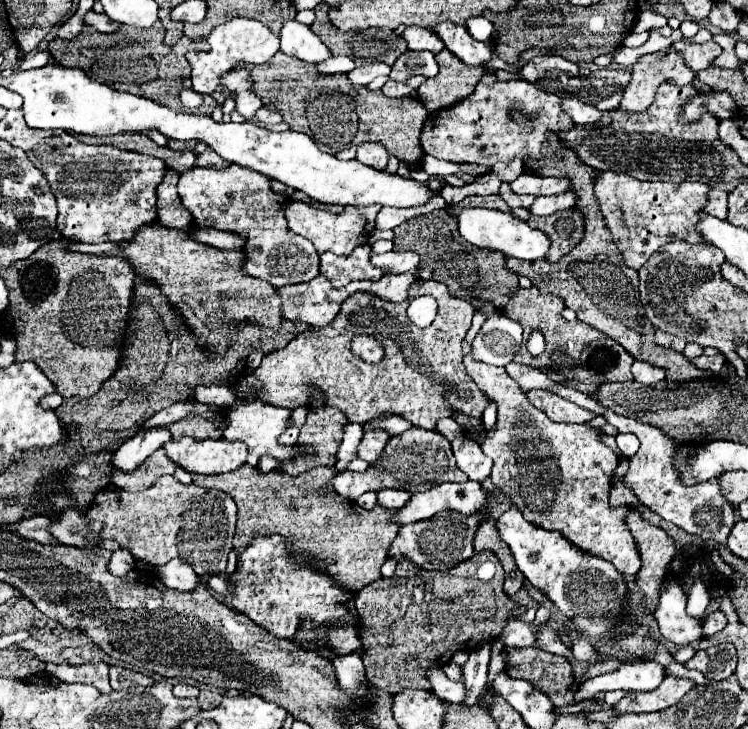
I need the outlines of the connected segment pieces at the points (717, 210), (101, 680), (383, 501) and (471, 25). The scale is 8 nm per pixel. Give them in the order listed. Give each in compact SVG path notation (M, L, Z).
M712 189L712 193L708 193L708 203L704 205L704 213L714 215L718 219L726 219L726 213L728 213L728 193L720 191L720 189Z
M90 663L90 665L46 665L46 671L50 675L56 675L56 679L64 683L86 683L94 685L100 693L110 693L112 687L108 683L108 665L104 663Z
M382 489L378 493L378 505L384 509L400 509L408 503L408 499L410 499L410 493L400 489Z
M470 17L464 27L468 27L468 33L478 41L488 41L492 35L492 23L486 17Z

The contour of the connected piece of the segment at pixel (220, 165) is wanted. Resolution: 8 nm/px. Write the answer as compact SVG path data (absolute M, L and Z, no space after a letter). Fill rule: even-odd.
M206 149L202 155L196 157L194 161L194 167L214 167L214 169L226 169L230 163L220 159L218 153L214 153L212 149Z

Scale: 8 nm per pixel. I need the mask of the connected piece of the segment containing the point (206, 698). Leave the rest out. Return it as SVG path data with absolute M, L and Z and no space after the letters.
M204 689L204 691L200 691L200 695L198 695L198 705L200 705L202 711L204 711L204 709L214 709L216 705L220 705L222 697L224 697L224 695L222 695L220 691Z

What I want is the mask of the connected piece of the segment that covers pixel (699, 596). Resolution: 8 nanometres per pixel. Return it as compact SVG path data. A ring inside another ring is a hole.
M696 579L694 585L690 587L690 593L688 593L688 607L686 607L688 615L700 619L704 615L706 607L708 607L708 603L710 603L708 589L706 589L706 585L704 585L702 579Z

